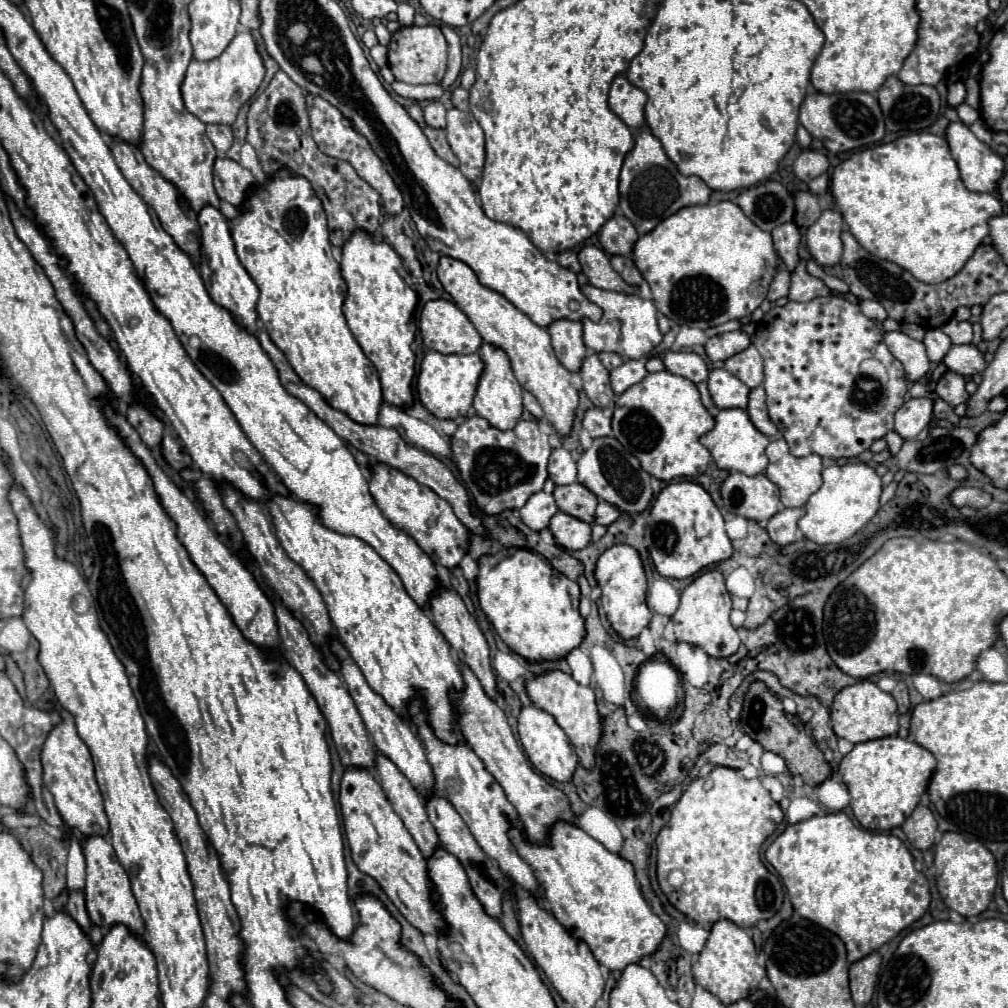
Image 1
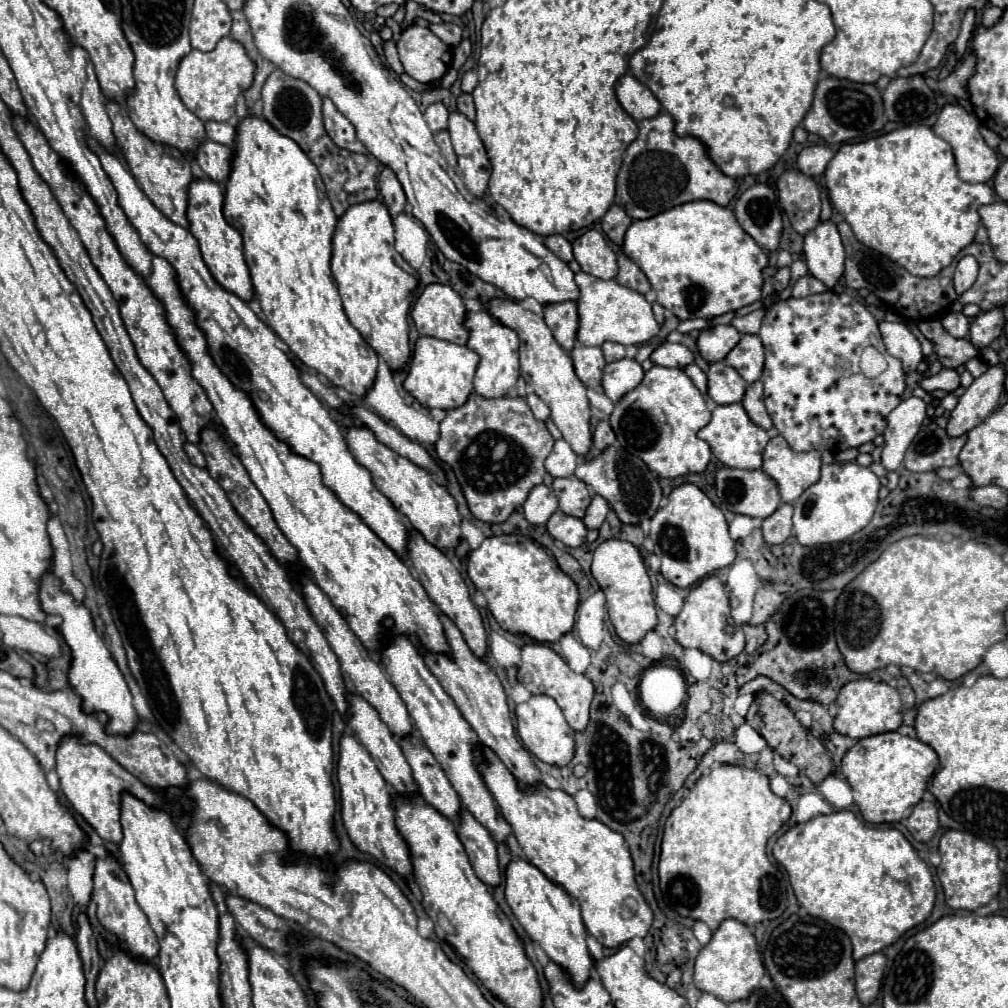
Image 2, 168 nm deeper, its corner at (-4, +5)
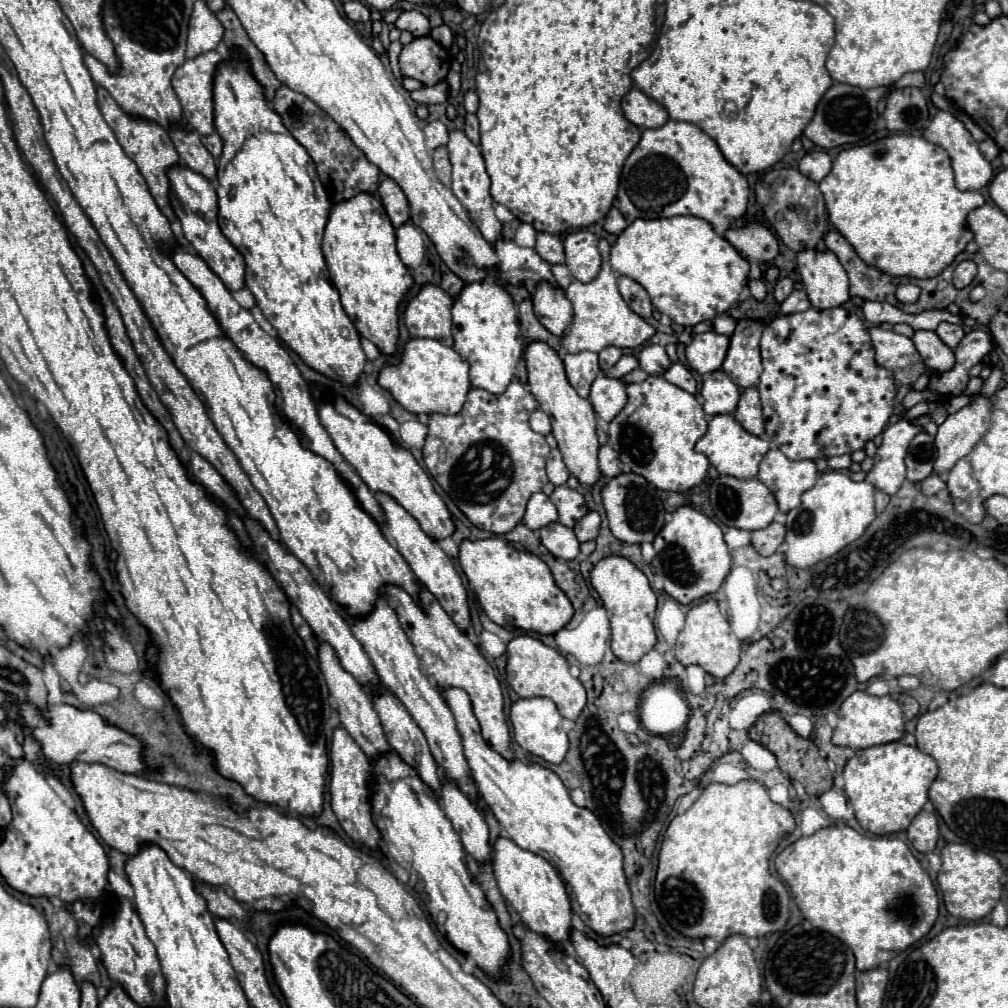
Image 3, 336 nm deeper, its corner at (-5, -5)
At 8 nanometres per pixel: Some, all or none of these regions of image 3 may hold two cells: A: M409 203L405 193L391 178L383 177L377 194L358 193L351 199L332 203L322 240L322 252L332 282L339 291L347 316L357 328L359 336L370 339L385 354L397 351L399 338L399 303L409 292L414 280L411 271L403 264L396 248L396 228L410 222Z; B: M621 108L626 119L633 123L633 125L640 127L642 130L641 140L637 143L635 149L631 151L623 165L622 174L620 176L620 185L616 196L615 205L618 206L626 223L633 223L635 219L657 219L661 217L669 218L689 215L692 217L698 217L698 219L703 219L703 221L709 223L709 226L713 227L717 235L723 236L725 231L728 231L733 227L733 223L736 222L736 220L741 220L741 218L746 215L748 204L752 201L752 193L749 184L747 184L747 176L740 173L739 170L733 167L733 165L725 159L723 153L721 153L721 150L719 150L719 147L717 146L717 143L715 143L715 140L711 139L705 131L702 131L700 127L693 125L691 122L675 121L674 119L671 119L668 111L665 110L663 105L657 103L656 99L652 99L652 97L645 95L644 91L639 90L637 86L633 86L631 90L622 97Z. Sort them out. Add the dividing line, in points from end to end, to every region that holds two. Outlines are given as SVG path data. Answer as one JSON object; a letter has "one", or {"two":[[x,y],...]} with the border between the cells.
{"A":{"two":[[377,194],[388,219],[396,227]]},"B":{"two":[[670,118],[660,126],[654,128],[647,127],[642,130]]}}

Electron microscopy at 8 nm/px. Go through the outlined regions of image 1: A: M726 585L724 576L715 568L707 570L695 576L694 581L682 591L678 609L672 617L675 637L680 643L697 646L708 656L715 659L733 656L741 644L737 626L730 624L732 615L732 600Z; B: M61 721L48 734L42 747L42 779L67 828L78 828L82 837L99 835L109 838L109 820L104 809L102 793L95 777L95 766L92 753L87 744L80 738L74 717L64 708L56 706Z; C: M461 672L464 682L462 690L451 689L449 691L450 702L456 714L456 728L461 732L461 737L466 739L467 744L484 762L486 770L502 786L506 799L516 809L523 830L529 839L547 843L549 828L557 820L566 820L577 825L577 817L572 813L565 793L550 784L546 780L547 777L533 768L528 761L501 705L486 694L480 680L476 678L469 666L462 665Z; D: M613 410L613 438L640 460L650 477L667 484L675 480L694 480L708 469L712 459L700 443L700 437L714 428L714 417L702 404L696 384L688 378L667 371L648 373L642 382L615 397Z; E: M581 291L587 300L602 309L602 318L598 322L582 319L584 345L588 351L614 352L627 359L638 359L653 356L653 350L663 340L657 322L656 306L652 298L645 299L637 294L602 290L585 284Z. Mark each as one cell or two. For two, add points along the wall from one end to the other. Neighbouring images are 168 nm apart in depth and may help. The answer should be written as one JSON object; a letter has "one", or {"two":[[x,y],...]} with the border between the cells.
{"A":"one","B":"one","C":"one","D":"one","E":"one"}

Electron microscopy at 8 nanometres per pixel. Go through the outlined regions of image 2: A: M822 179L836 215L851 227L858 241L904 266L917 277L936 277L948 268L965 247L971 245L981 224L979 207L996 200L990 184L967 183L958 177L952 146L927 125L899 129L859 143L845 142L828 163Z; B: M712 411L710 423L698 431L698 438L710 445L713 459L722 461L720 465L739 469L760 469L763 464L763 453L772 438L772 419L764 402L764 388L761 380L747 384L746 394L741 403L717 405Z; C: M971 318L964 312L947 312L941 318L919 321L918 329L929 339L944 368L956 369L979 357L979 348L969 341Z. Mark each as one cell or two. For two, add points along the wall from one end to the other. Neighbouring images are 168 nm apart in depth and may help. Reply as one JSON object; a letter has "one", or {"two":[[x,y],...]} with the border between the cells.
{"A":"one","B":{"two":[[740,404],[754,422],[769,431]]},"C":{"two":[[941,318],[941,325],[950,334],[956,337],[968,338]]}}

